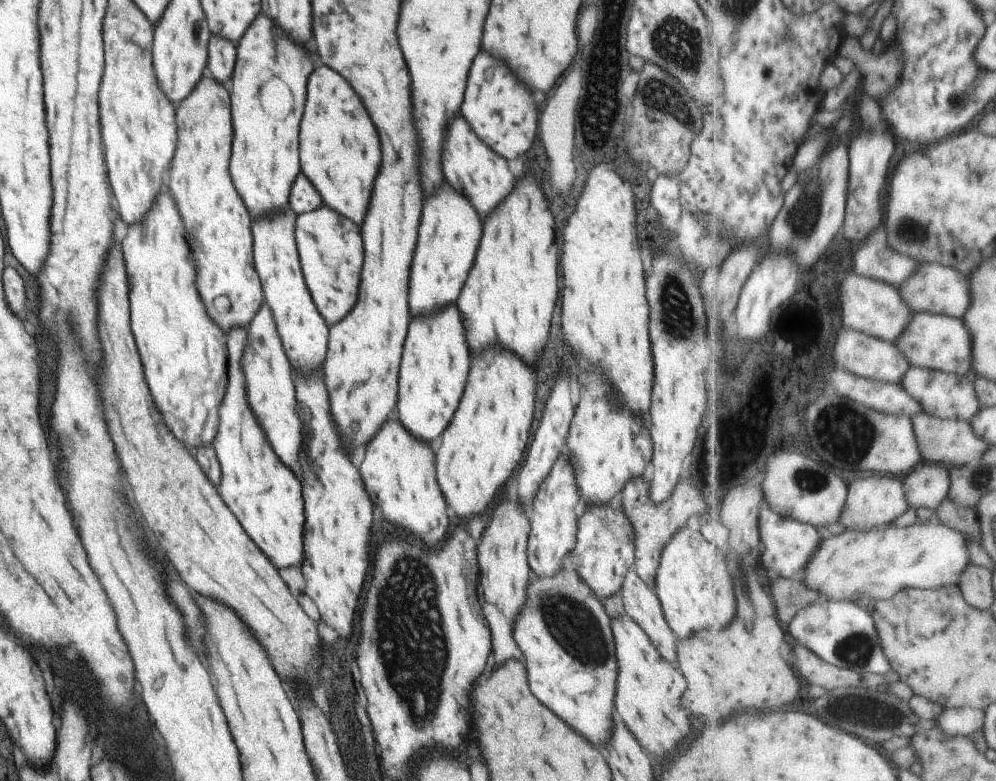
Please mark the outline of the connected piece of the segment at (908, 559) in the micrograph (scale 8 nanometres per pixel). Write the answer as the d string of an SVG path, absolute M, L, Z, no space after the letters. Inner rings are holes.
M933 517L927 522L917 521L914 525L905 528L892 524L867 533L846 529L837 536L827 538L816 553L814 560L803 572L803 580L809 588L819 592L823 598L850 599L857 602L865 602L867 598L891 600L895 598L897 592L909 588L936 590L959 585L962 575L970 565L967 535L948 525L941 524Z

